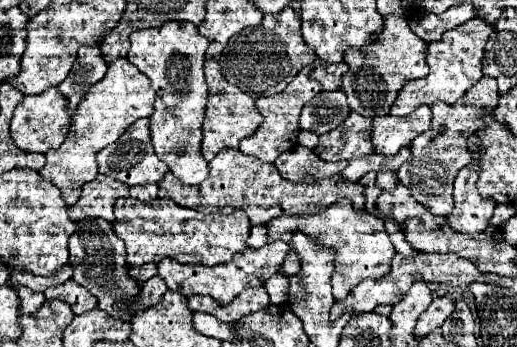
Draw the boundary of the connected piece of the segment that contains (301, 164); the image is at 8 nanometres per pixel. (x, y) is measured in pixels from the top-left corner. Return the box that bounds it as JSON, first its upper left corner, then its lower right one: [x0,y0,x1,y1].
[275,145,347,181]

